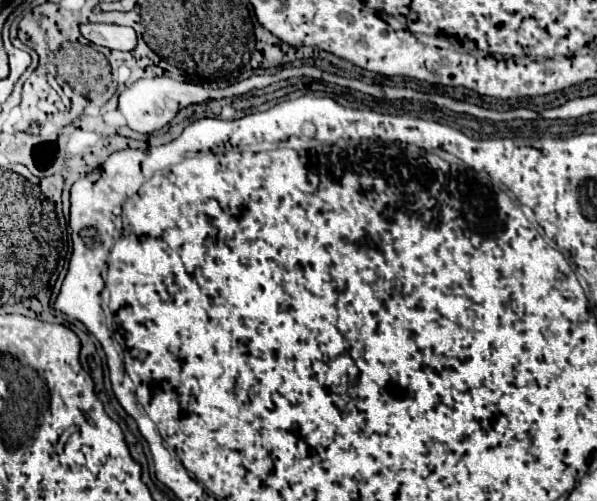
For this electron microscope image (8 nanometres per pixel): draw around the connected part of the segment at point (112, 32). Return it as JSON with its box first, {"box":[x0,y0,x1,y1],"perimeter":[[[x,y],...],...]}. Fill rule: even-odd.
{"box":[80,23,136,51],"perimeter":[[[86,23],[86,25],[80,25],[80,33],[90,43],[106,47],[106,49],[132,51],[136,47],[136,31],[132,27],[106,25],[106,23]]]}

